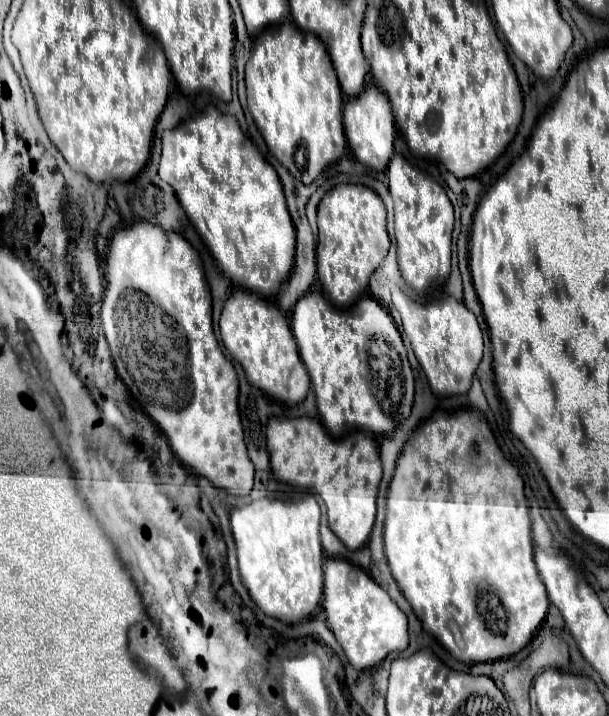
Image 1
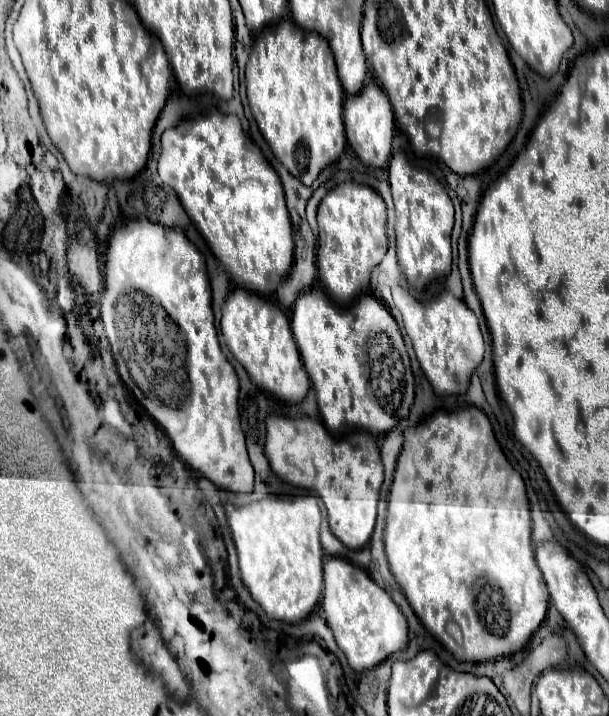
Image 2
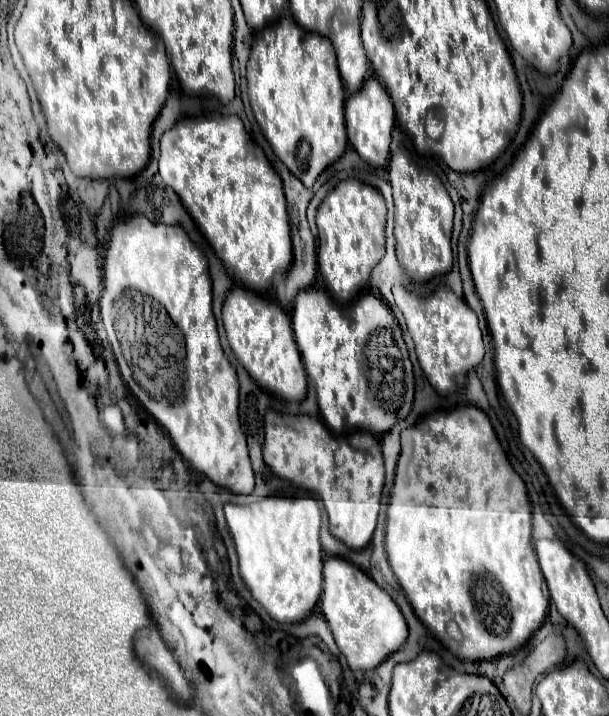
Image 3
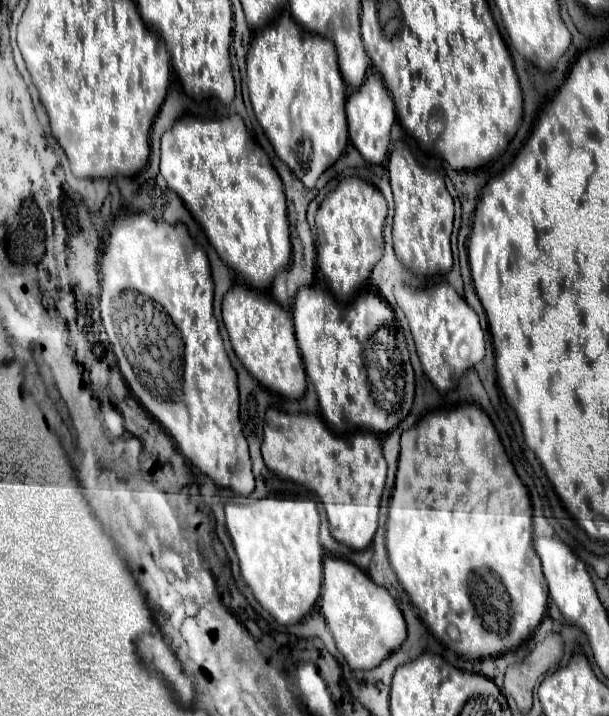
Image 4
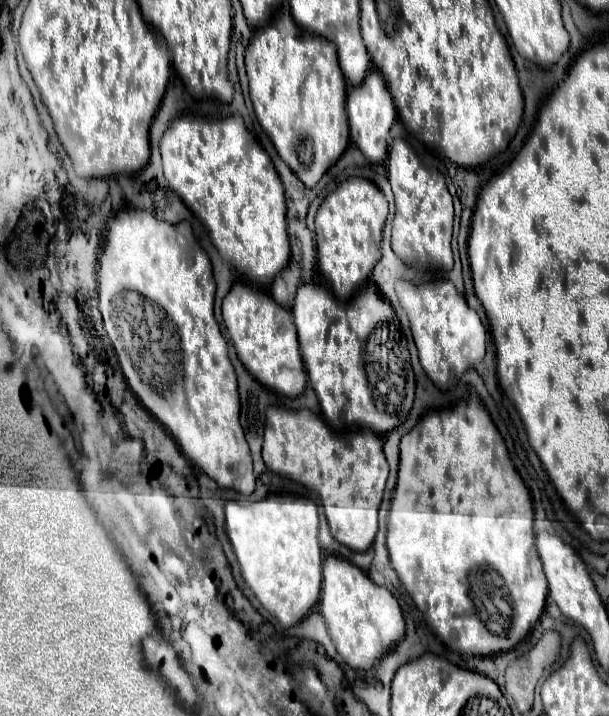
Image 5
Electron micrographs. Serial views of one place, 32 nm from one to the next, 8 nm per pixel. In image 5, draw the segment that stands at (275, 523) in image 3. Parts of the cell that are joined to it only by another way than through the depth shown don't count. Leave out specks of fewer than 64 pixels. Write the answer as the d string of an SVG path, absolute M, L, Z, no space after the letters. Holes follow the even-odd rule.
M264 498L258 502L226 504L226 532L240 562L242 578L254 592L258 602L280 622L284 628L298 624L316 604L322 586L322 548L318 542L318 508L312 500L280 500Z

